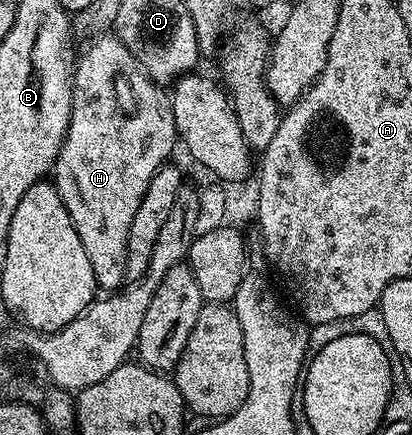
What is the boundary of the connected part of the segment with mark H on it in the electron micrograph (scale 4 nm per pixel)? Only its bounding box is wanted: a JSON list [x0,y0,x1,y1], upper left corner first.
[52,37,180,291]

